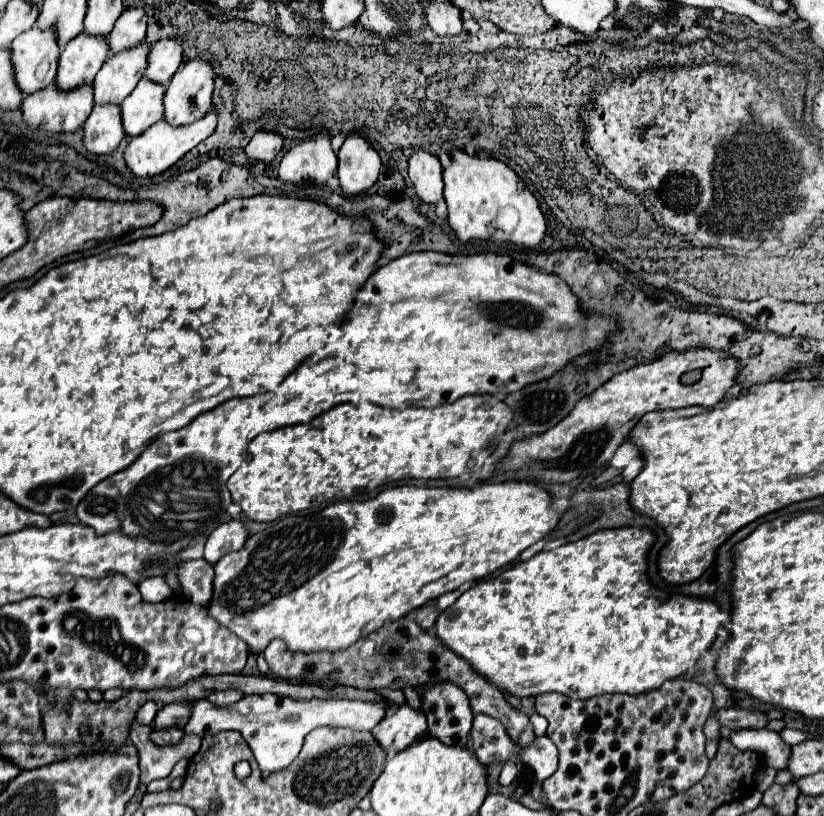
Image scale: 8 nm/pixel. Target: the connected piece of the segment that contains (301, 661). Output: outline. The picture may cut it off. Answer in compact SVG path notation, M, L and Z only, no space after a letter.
M400 618L396 622L386 624L384 628L380 628L378 632L374 632L368 638L376 644L376 650L370 658L364 658L364 660L360 656L362 640L356 642L354 646L350 646L348 650L332 652L332 654L330 652L296 654L296 652L290 652L282 640L272 640L266 648L264 658L266 658L266 662L270 666L270 674L274 678L302 680L302 682L310 682L310 684L312 682L316 684L320 680L332 680L338 684L348 684L348 686L366 688L366 690L384 690L384 688L404 690L408 686L422 688L422 686L434 686L440 682L452 682L468 694L474 714L488 714L488 716L498 718L508 728L508 734L512 736L512 740L516 740L520 746L534 740L534 732L532 732L532 724L530 724L528 716L512 710L496 686L492 686L486 678L478 676L464 658L456 656L450 648L446 648L442 642L438 642L436 636L424 632L416 624L416 620Z

